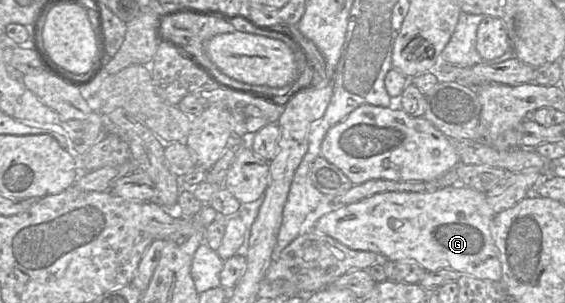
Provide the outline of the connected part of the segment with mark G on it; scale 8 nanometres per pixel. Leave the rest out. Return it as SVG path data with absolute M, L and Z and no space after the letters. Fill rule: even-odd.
M462 184L441 187L427 192L381 192L360 201L350 203L320 217L314 229L324 233L350 249L360 251L372 251L380 254L383 258L392 261L415 261L426 271L434 271L442 268L451 269L461 274L467 274L479 279L501 280L501 264L497 257L497 248L491 235L491 222L495 213L486 201L485 193L479 192Z

